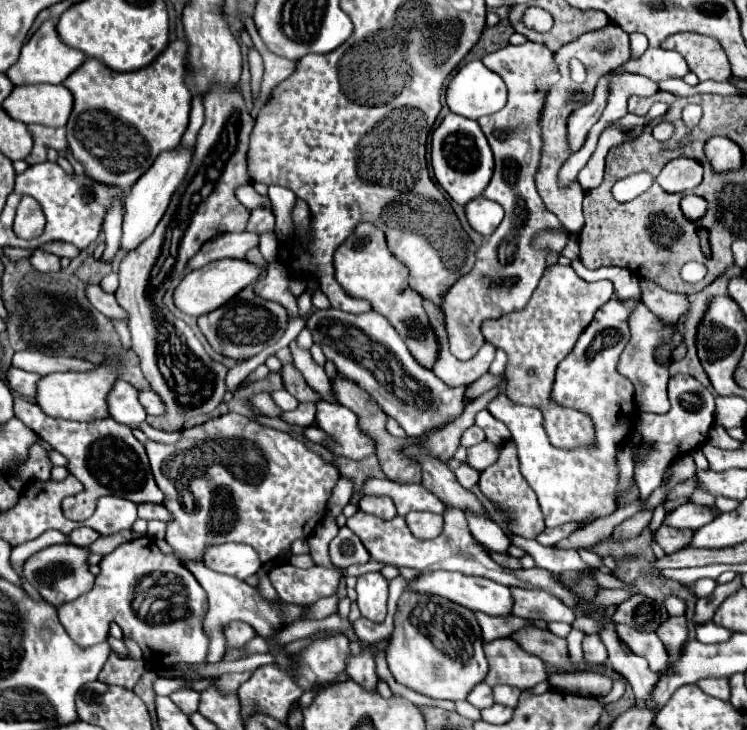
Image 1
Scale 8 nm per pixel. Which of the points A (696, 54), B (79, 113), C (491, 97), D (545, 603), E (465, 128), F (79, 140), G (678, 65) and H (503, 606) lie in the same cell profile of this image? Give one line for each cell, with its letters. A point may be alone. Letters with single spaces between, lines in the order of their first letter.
A
B F
C
D
E
G
H

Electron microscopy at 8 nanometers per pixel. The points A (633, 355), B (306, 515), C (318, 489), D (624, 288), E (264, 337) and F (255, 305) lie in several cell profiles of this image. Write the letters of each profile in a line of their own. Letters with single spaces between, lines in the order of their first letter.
A
B C
D
E F

